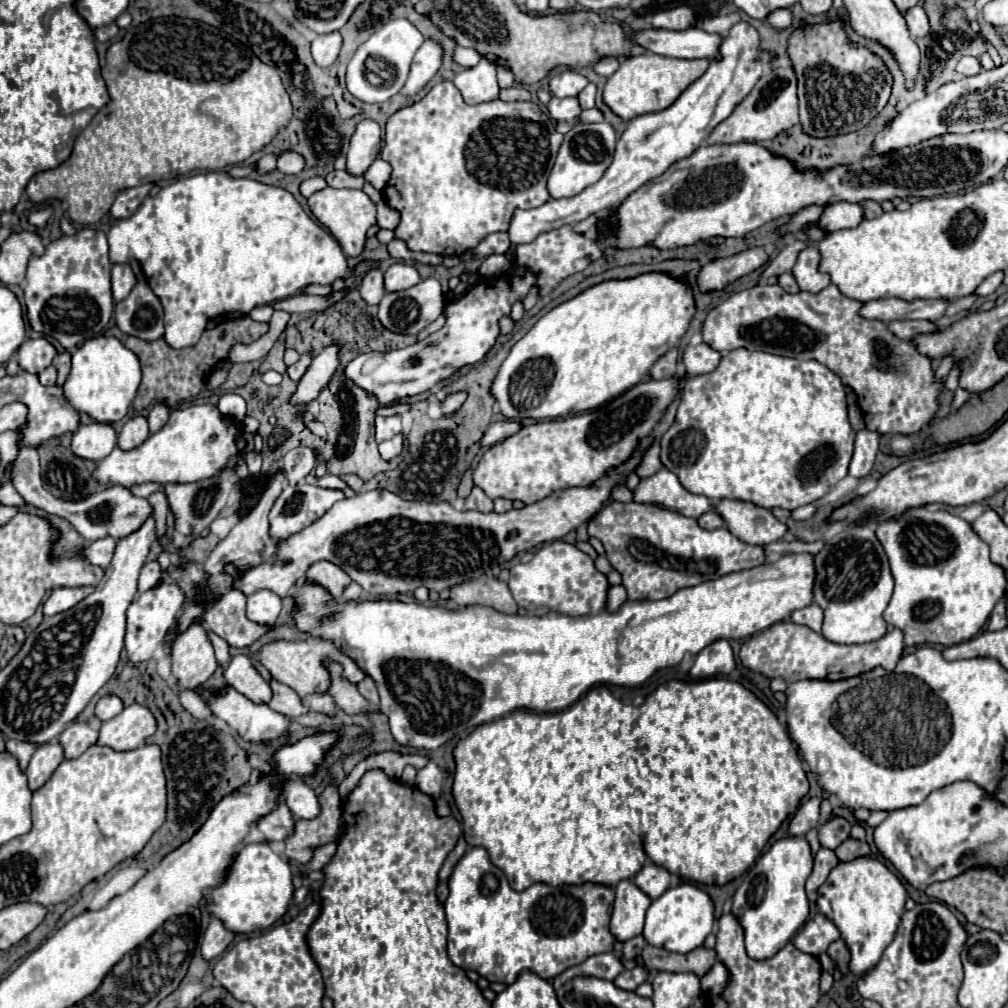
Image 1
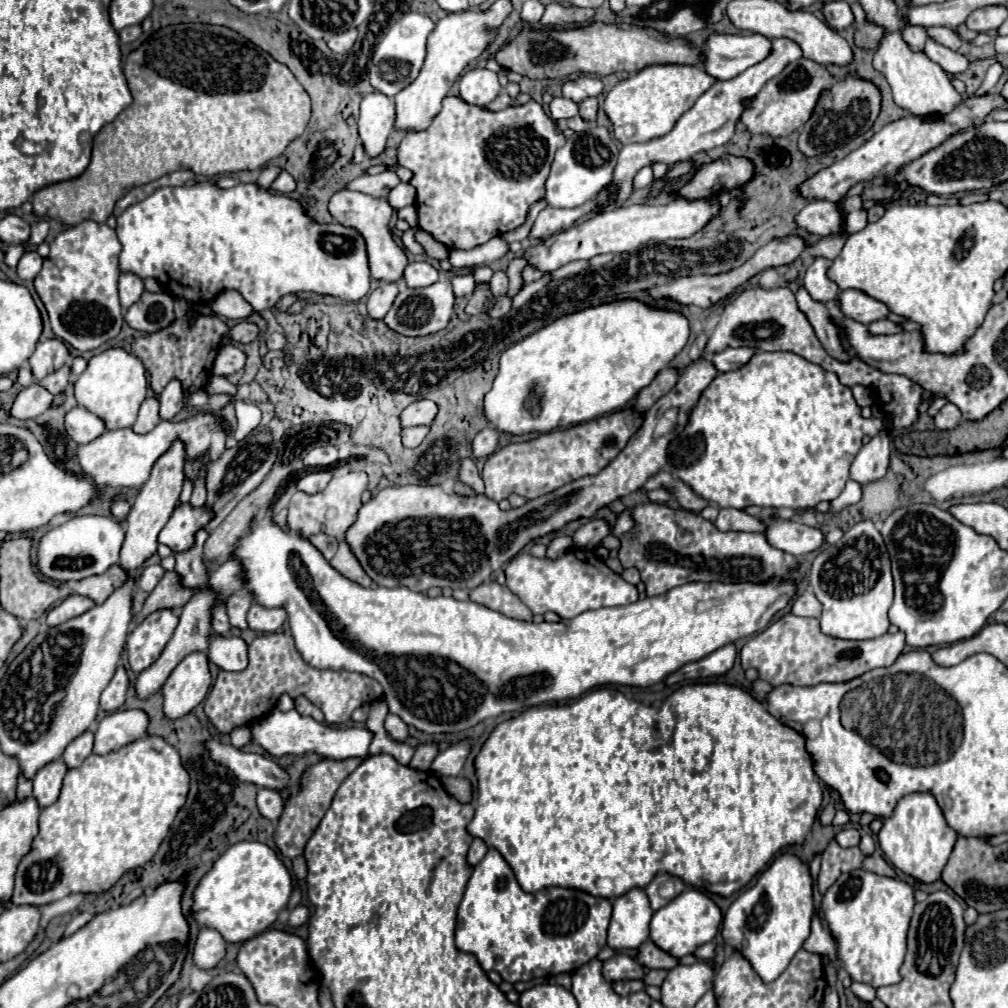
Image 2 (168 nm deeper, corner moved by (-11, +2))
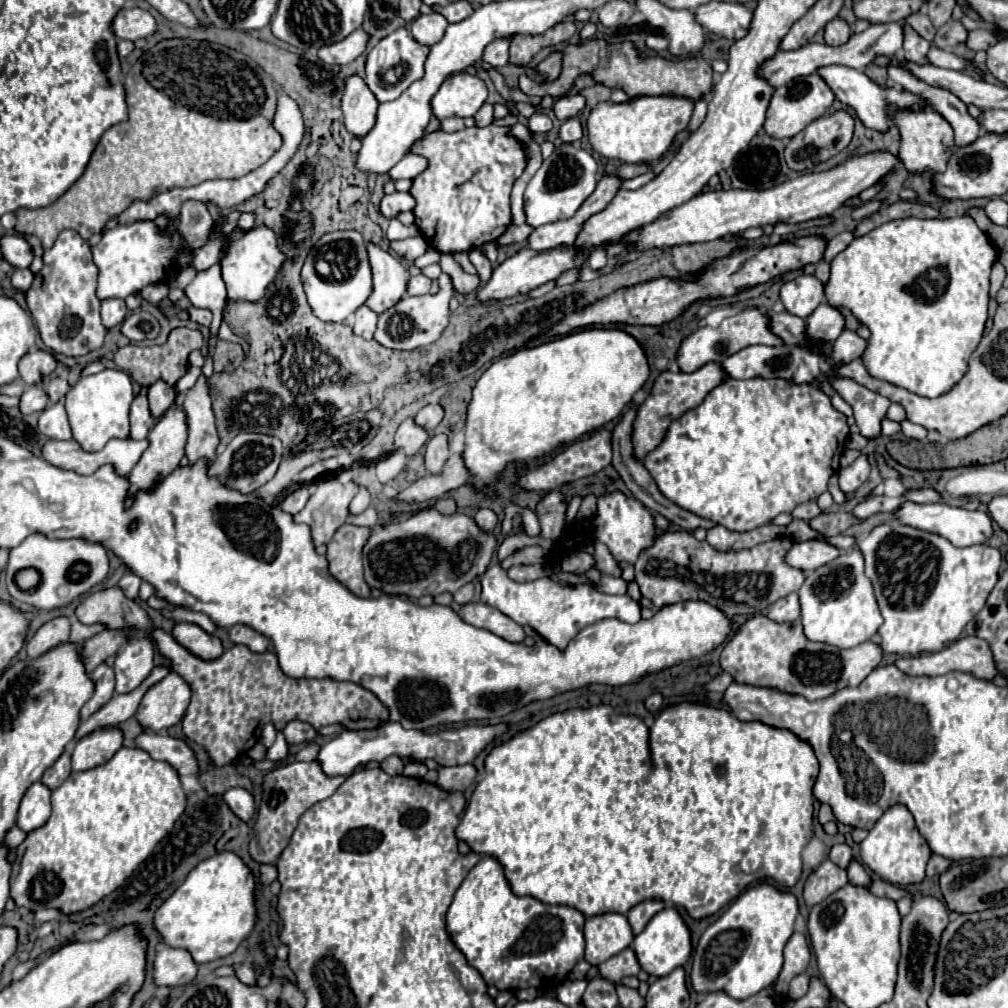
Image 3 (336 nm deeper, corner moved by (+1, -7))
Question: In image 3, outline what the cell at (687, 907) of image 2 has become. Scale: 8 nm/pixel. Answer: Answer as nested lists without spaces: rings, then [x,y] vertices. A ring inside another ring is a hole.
[[[666,906],[656,916],[652,916],[652,920],[646,924],[646,928],[634,938],[632,948],[638,956],[642,970],[646,970],[650,976],[666,976],[674,968],[688,962],[688,958],[692,954],[690,928],[686,926],[684,918],[680,916],[680,912],[674,906]]]

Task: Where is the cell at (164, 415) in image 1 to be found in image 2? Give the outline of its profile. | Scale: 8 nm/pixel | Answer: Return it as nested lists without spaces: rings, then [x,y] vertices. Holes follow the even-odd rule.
[[[172,379],[164,391],[158,395],[158,401],[160,401],[160,417],[162,419],[172,419],[180,409],[182,409],[182,397],[184,397],[184,391],[182,391],[182,385],[178,379]]]

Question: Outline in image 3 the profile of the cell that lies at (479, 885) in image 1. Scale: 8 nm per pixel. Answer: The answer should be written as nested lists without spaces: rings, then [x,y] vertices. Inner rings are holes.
[[[482,856],[454,894],[446,916],[446,930],[454,946],[466,956],[468,964],[480,972],[486,984],[492,984],[498,990],[520,990],[530,986],[546,990],[562,984],[576,962],[584,958],[584,920],[584,914],[576,908],[548,906],[532,896],[520,898],[512,894],[500,862],[492,856]]]

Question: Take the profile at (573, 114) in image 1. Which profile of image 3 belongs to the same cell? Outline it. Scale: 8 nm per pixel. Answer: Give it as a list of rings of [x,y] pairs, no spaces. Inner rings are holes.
[[[536,112],[536,114],[532,114],[530,116],[530,130],[532,132],[536,132],[536,134],[540,134],[540,132],[548,132],[548,130],[552,130],[552,120],[544,114],[544,112]]]

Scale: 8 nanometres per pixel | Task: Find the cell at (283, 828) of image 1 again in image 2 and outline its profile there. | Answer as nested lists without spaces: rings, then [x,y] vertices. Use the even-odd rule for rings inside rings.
[[[258,789],[256,803],[260,813],[270,821],[276,821],[280,817],[280,811],[284,811],[284,801],[274,789]]]

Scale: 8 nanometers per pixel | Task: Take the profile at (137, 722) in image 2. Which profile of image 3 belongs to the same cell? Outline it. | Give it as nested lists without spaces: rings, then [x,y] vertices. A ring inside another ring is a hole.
[[[100,728],[90,732],[88,736],[76,740],[72,752],[72,768],[74,770],[90,770],[94,766],[106,764],[124,742],[124,734],[120,728]]]

